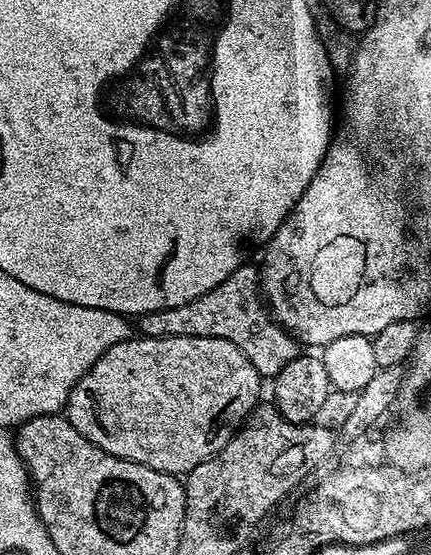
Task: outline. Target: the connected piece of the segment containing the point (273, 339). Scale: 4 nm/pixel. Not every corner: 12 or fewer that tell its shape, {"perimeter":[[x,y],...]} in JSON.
{"perimeter":[[246,262],[215,290],[140,317],[141,336],[223,338],[262,378],[299,355]]}

